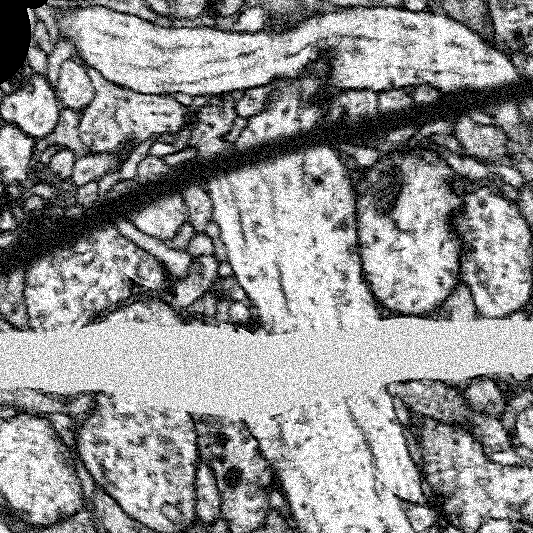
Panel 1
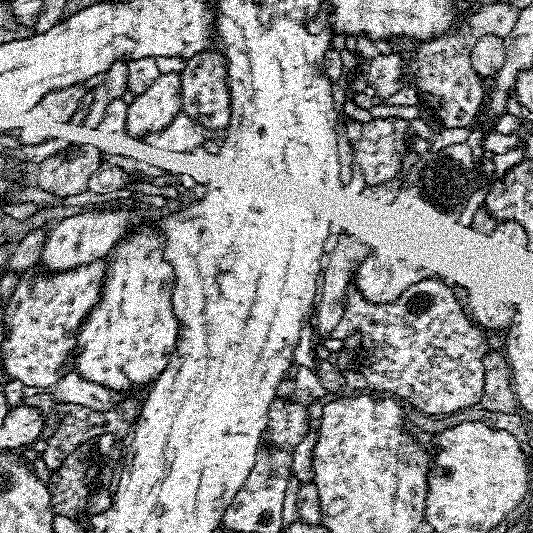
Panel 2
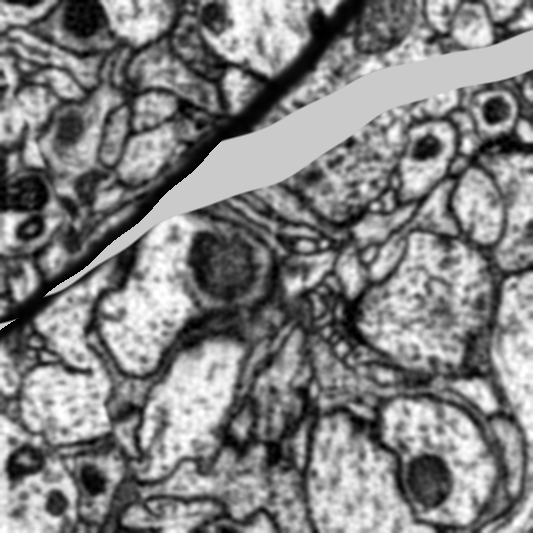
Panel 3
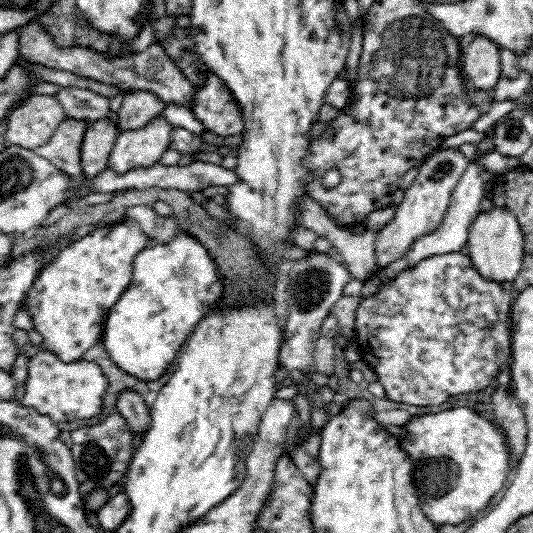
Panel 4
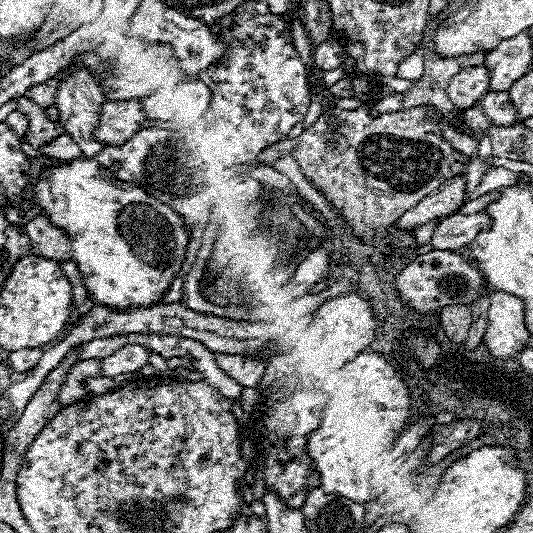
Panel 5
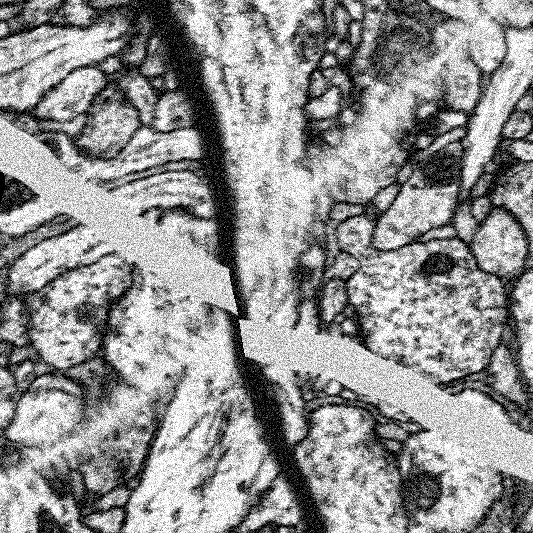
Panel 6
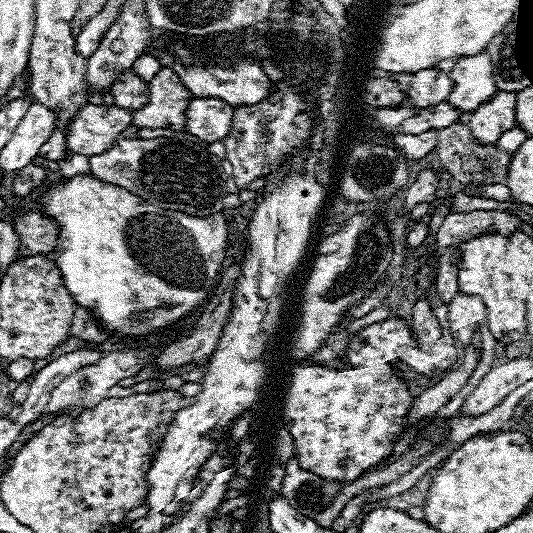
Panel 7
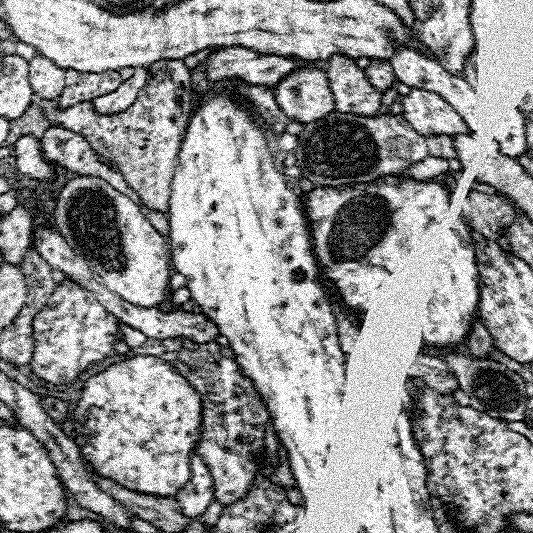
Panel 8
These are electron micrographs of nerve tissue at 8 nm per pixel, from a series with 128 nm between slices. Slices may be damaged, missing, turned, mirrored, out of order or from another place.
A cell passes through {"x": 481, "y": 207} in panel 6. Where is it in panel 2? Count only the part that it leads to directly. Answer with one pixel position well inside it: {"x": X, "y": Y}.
{"x": 483, "y": 226}

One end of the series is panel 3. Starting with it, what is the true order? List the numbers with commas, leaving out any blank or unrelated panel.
3, 4, 6, 2, 1, 8, 7, 5

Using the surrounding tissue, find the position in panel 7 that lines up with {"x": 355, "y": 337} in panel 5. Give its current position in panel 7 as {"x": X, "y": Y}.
{"x": 308, "y": 344}

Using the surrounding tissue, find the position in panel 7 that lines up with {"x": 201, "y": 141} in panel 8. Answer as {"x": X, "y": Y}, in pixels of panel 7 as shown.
{"x": 309, "y": 167}

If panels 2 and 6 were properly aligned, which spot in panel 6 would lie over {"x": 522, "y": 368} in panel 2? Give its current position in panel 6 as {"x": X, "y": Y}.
{"x": 529, "y": 335}

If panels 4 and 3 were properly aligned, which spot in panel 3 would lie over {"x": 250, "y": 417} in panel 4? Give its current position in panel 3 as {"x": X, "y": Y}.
{"x": 233, "y": 403}

